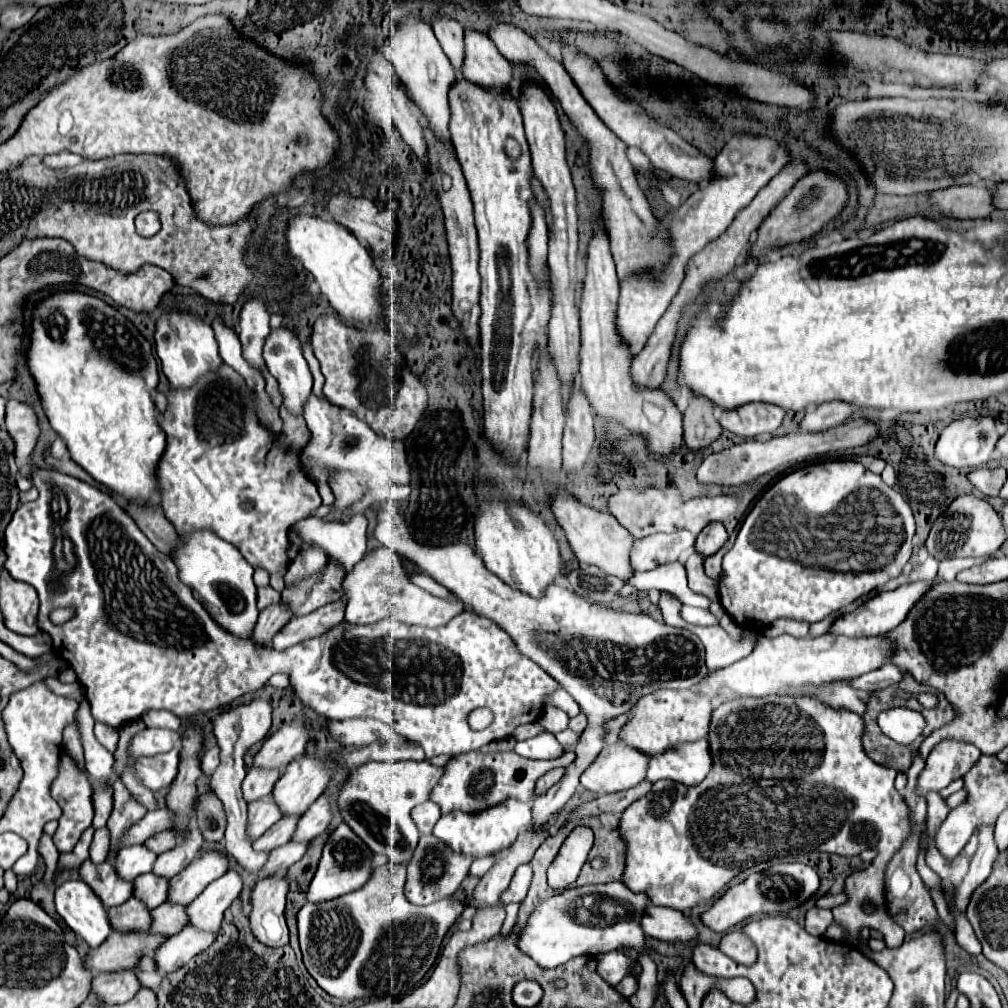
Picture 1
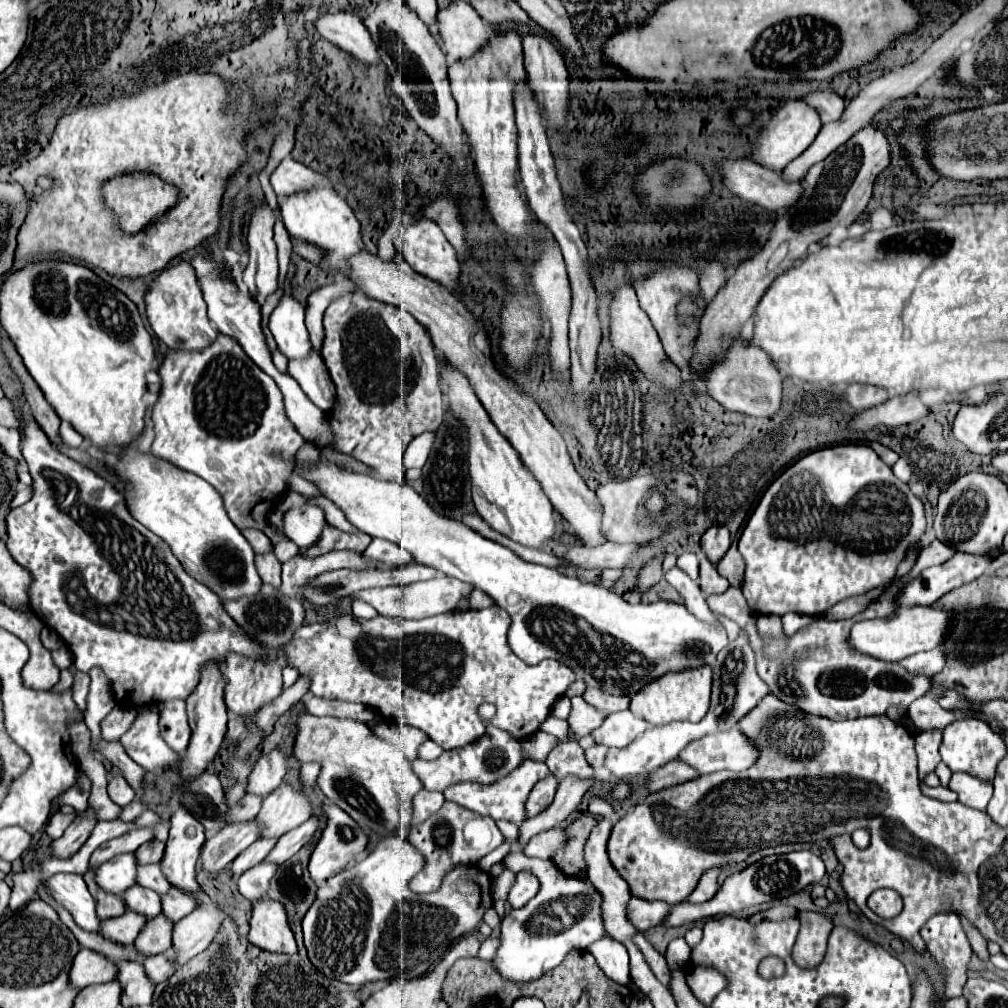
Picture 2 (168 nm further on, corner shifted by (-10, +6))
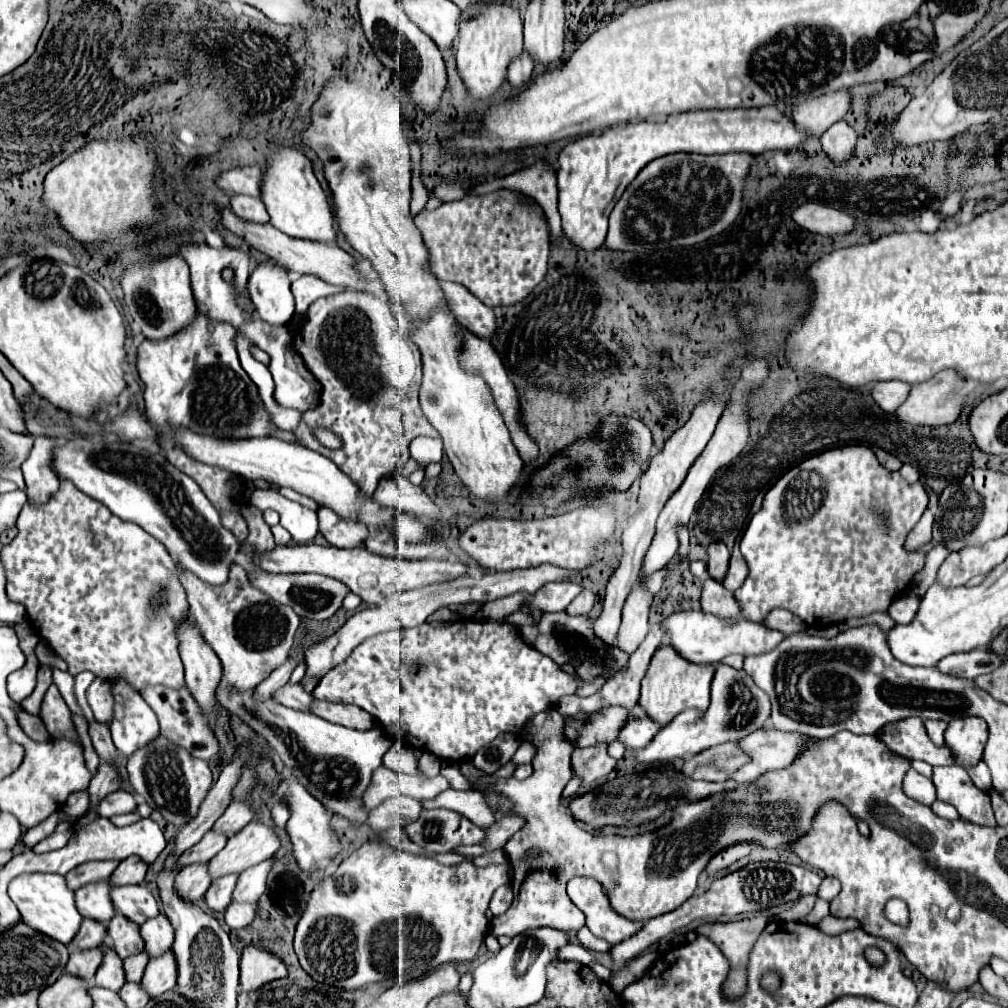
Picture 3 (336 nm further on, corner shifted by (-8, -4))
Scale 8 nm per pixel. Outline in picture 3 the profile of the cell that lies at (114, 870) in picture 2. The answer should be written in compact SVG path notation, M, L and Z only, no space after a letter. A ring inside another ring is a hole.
M98 882L94 886L84 886L76 892L76 910L82 918L94 918L96 922L110 922L114 916L114 908L110 902L110 886L106 882Z

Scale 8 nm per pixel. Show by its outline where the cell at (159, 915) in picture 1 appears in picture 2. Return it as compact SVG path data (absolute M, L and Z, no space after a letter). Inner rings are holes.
M158 914L142 928L134 944L136 948L140 948L140 952L144 952L144 956L166 952L172 946L172 930L174 922L168 920L164 914Z

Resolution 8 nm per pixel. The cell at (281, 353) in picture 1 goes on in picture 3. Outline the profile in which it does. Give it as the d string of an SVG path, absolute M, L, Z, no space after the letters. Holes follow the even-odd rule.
M274 260L258 262L246 288L262 320L274 326L284 326L290 322L294 314L294 298L290 292L288 270L282 264Z

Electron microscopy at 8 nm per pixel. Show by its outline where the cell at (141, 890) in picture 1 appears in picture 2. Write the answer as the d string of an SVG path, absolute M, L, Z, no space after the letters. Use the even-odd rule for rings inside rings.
M134 884L124 892L124 902L126 910L144 912L148 920L162 912L162 896L152 892L150 888L140 888L140 884Z

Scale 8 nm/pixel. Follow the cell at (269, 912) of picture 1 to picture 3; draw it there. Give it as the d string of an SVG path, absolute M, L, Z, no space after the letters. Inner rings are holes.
M248 946L242 952L240 958L240 988L242 992L250 994L264 984L270 984L272 980L286 978L288 970L282 960L278 960L274 954L264 952L262 948Z

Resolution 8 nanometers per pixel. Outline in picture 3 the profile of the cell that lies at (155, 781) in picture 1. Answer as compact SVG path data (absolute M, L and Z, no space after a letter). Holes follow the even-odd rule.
M110 680L110 690L114 696L114 714L110 722L112 740L118 752L130 756L158 736L158 720L154 710L144 702L138 690L130 686L130 682Z

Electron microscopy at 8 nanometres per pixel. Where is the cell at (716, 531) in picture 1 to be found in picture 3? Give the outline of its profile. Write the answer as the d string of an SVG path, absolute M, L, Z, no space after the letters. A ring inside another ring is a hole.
M714 542L708 546L708 574L714 580L722 582L726 578L728 560L730 560L730 552L722 542Z

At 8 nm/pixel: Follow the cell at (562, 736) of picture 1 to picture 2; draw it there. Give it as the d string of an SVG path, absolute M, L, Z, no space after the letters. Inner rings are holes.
M624 710L610 714L608 720L604 720L604 724L592 732L592 738L604 746L624 748L646 728L648 724L644 724L644 720L634 716L630 710Z

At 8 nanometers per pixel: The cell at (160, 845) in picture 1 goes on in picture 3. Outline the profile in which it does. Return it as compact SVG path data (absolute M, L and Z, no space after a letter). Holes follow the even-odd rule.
M130 856L118 864L118 868L110 876L110 886L128 886L128 884L142 884L148 866L140 862L138 856Z

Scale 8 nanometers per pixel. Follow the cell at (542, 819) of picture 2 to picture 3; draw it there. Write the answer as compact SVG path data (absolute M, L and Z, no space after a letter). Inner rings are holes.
M598 742L588 748L578 748L572 754L572 770L582 776L584 786L604 780L616 768L616 758L608 754L608 742Z

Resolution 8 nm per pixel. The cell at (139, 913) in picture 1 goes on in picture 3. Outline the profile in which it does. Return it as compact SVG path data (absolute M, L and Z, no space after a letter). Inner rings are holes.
M94 948L94 950L72 950L70 952L70 960L66 964L66 974L70 976L78 976L86 982L92 980L92 976L96 974L98 966L102 962L102 952L100 948Z

